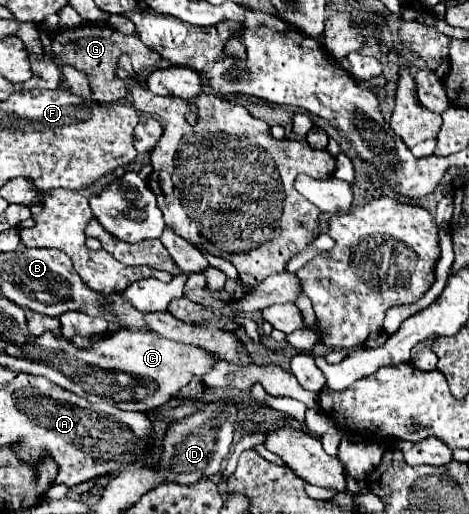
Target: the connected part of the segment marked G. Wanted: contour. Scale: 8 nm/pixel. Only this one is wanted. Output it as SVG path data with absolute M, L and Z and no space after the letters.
M90 24L90 26L80 26L76 30L64 30L60 34L60 29L52 38L52 54L51 59L60 66L60 64L72 64L76 66L80 72L86 72L90 78L90 88L92 88L92 100L100 102L100 104L110 104L110 102L118 102L122 100L128 90L124 80L116 78L114 70L118 68L118 56L120 54L128 54L132 60L132 66L136 72L140 72L142 68L152 66L156 60L160 60L160 56L150 50L148 46L142 46L140 38L136 36L126 36L118 30L112 30L108 26L100 26L100 24Z

